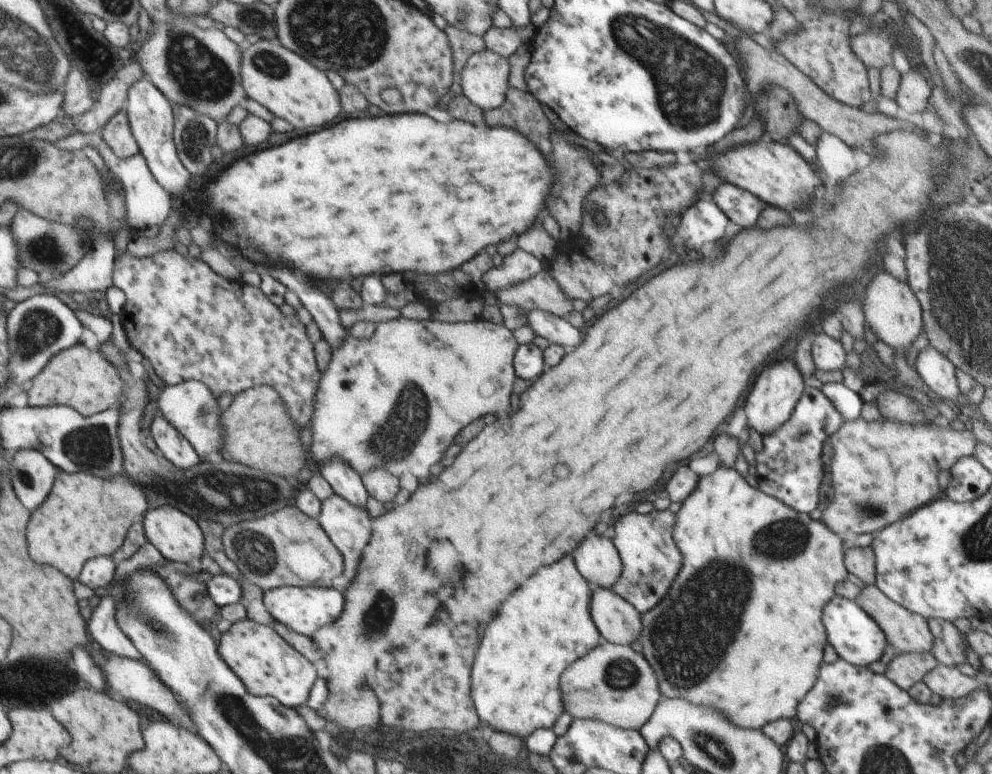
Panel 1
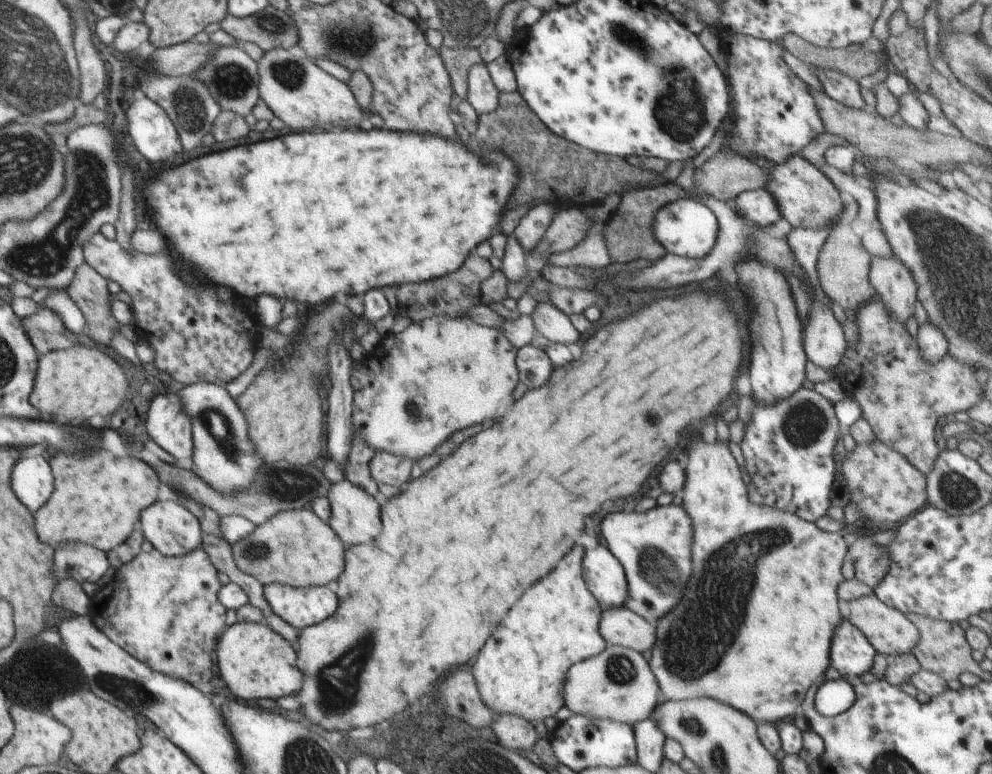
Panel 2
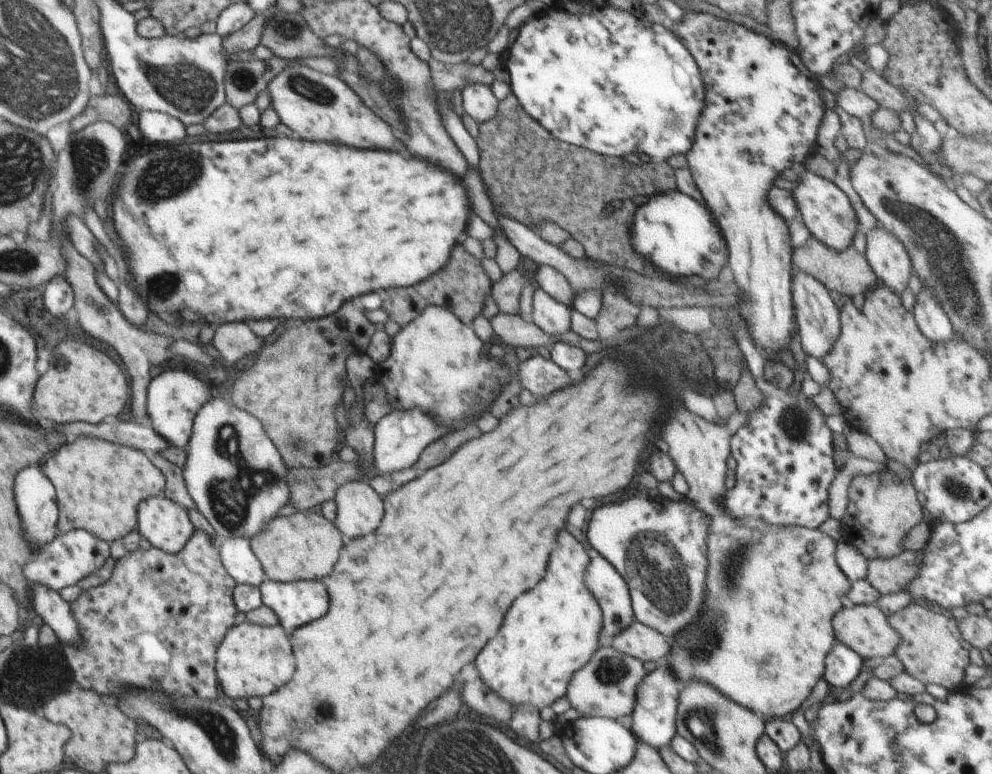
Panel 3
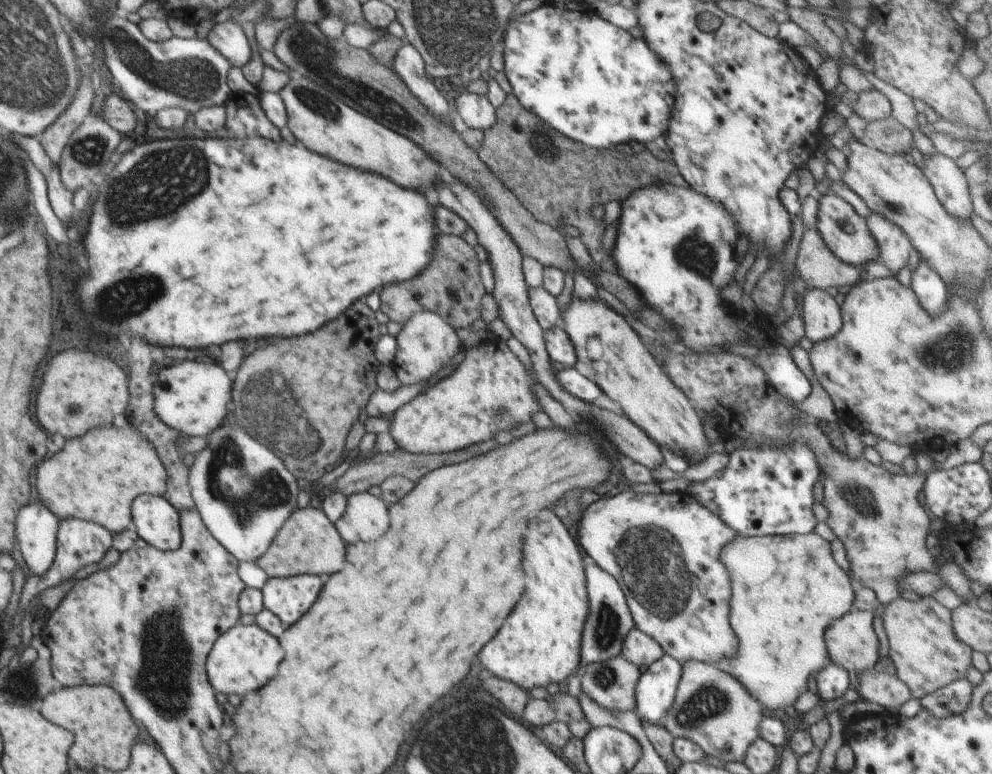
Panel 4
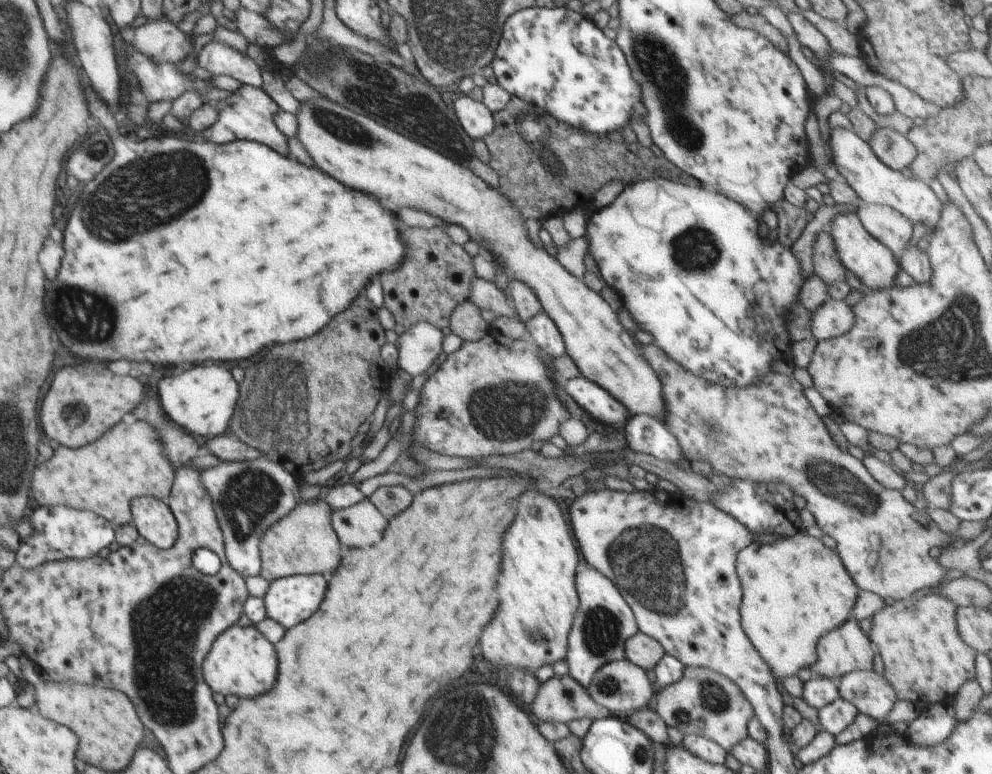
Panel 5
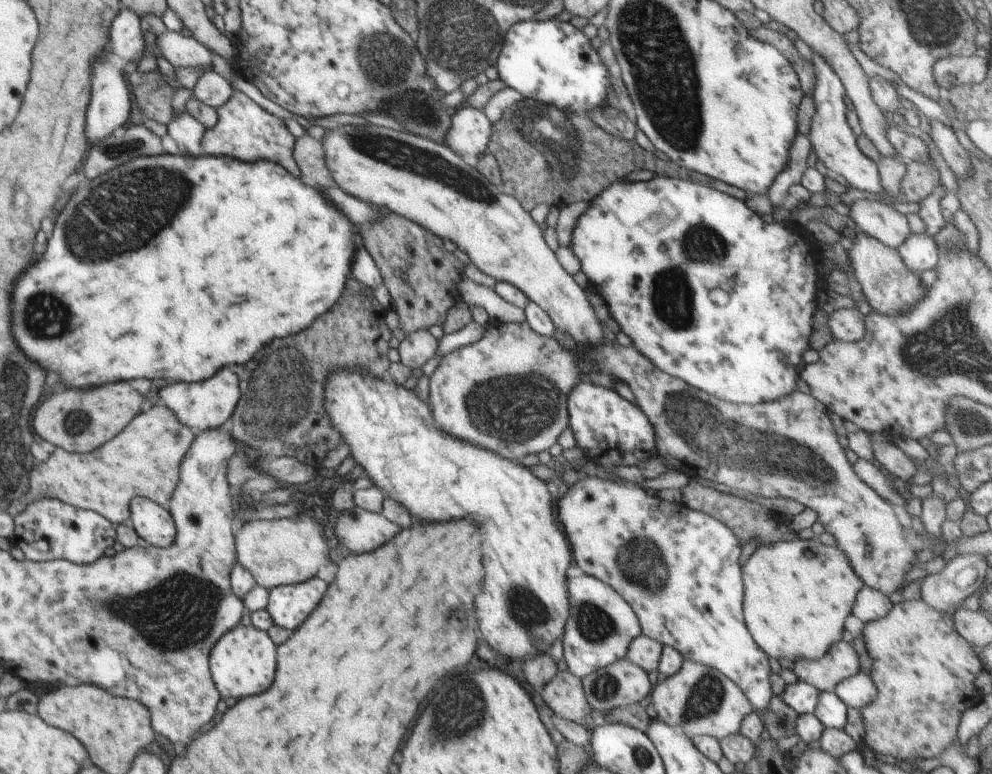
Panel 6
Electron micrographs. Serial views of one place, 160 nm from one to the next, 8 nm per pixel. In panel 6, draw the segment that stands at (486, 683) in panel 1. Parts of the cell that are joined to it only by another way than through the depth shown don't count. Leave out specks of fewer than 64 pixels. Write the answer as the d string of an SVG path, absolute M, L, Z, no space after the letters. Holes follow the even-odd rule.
M334 370L328 374L326 382L324 382L324 410L330 416L330 424L340 432L342 441L348 444L352 458L356 460L364 468L364 476L370 478L375 487L378 487L385 496L390 496L392 500L396 500L398 504L402 504L410 514L420 514L414 516L420 524L430 524L430 522L448 522L448 520L460 520L466 518L470 520L470 524L476 524L484 530L482 534L482 564L484 564L484 582L482 582L482 592L480 596L476 596L476 618L478 618L478 628L482 632L482 636L486 638L486 642L496 650L500 650L502 654L512 654L516 659L527 658L532 655L550 652L554 642L564 634L566 622L570 616L570 604L568 604L568 590L566 590L567 576L566 570L572 562L571 547L568 544L566 532L564 532L562 522L556 520L556 512L554 512L554 504L552 504L552 496L548 491L546 482L539 480L530 472L529 466L524 466L520 461L511 461L488 452L484 448L478 448L476 444L468 444L464 440L458 440L450 434L444 434L440 428L436 430L436 422L432 418L430 406L426 402L422 402L416 396L413 390L406 390L403 385L395 386L392 381L380 380L374 378L372 374L366 374L366 370Z

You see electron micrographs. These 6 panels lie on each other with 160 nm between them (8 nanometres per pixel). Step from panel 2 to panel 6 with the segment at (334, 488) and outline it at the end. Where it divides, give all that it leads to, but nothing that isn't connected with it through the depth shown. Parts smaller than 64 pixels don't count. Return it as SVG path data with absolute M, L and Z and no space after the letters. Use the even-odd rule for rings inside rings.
M355 507L351 511L338 512L334 524L334 542L350 552L372 552L378 546L392 540L400 528L386 520L381 513Z

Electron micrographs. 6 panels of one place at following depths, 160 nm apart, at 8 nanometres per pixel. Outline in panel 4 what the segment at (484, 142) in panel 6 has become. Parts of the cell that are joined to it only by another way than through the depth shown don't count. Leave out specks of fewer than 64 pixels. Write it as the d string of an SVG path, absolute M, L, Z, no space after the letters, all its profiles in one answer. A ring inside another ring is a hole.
M469 91L460 93L455 99L455 107L456 112L469 128L484 131L496 123L497 115L494 106L490 104L486 95L481 96Z

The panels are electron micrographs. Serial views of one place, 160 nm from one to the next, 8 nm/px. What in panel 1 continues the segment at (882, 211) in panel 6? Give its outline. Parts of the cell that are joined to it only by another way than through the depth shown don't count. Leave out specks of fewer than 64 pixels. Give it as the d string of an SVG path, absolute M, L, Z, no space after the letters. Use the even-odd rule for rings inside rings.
M886 269L878 272L872 278L872 281L866 288L866 299L863 301L865 312L866 327L873 330L878 339L885 342L893 349L898 346L909 348L914 342L923 328L922 309L917 296L910 288L907 281L901 281Z

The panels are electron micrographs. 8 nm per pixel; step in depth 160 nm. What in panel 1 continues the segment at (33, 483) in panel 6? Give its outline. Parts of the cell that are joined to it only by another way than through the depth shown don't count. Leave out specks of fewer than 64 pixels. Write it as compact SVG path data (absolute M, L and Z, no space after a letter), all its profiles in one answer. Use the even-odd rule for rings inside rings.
M57 469L50 494L36 510L31 511L27 524L26 536L30 558L38 564L55 566L74 583L79 580L81 568L87 560L94 557L111 557L122 546L130 526L136 520L142 521L149 507L149 500L143 493L143 488L135 483L132 477L128 477L126 472L105 479L84 470L67 473Z

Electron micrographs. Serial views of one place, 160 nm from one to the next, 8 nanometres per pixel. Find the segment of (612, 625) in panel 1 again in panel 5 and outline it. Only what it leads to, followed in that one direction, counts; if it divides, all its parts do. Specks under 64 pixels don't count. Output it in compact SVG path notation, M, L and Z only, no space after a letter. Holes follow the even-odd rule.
M638 631L626 640L625 658L645 671L654 668L665 656L664 648L651 636Z

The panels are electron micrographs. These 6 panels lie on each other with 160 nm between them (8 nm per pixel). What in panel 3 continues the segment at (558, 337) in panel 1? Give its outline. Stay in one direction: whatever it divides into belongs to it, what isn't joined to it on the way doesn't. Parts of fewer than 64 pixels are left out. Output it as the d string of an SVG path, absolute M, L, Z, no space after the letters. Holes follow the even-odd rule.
M539 287L535 291L533 312L529 316L542 332L549 335L564 334L571 330L571 308L551 298Z

